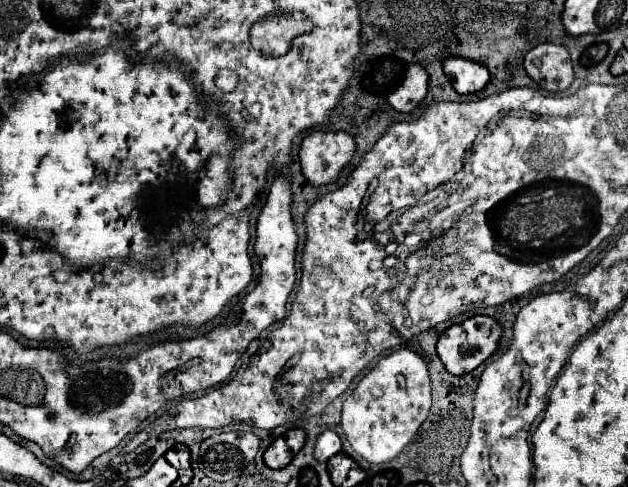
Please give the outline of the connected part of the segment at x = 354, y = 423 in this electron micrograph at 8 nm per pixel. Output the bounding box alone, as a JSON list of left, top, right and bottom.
[342,349,431,465]

